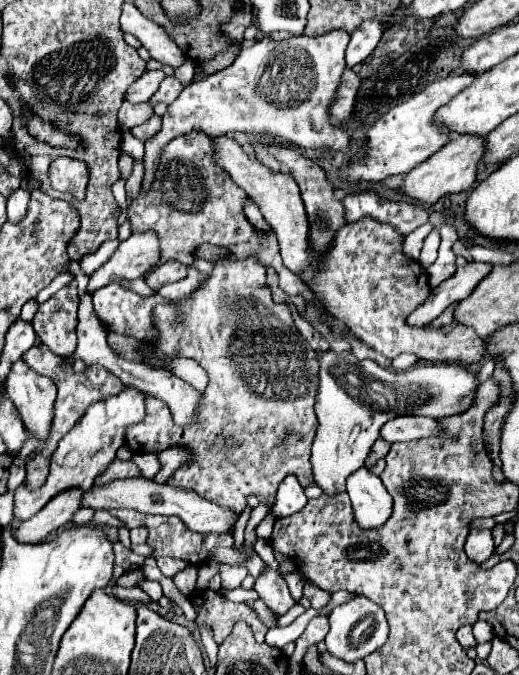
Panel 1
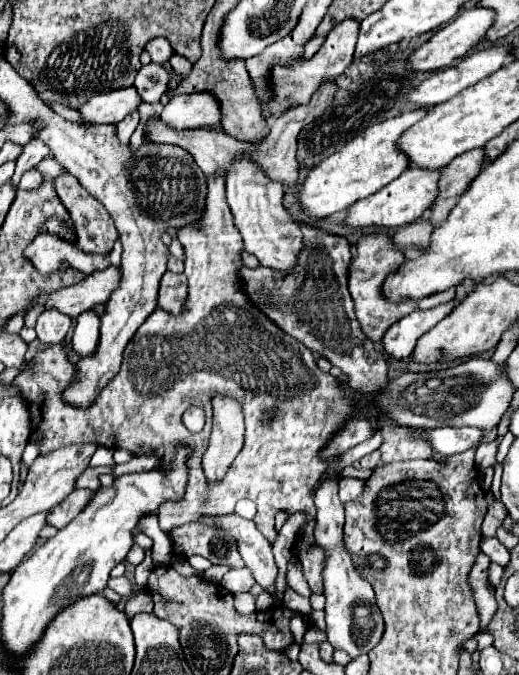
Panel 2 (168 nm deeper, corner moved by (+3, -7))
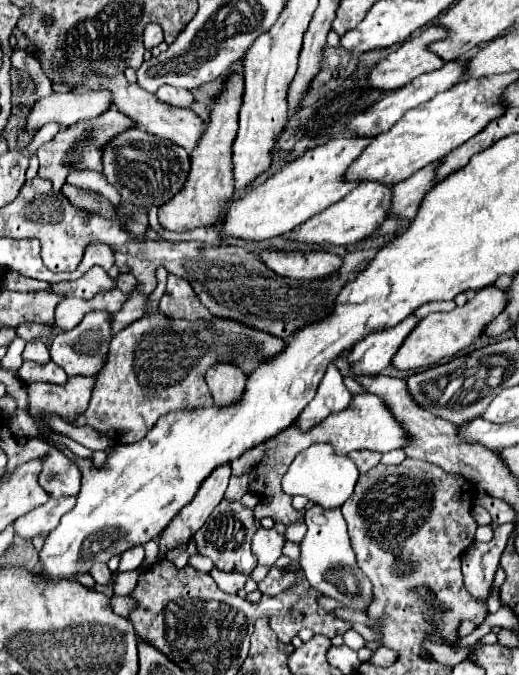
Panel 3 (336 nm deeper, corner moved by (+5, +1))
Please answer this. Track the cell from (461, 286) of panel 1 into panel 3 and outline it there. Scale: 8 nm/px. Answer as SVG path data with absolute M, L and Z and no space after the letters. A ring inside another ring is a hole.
M408 316L398 326L372 332L360 344L356 344L356 348L348 354L348 364L350 364L352 374L354 376L376 376L386 366L390 366L390 360L398 352L402 340L416 326L416 322L418 318Z

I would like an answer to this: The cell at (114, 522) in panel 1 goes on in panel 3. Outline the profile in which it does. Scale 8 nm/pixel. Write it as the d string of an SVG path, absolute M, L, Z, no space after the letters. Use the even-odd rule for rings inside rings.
M197 553L190 557L188 564L204 573L210 573L214 567L213 562L209 558Z

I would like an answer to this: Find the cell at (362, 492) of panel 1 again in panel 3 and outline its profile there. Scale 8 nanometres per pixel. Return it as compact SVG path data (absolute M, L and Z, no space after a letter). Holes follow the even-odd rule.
M312 444L304 452L300 452L290 464L288 472L282 478L282 490L288 496L306 496L320 508L340 508L354 492L358 480L356 464L342 454L336 454L330 444Z

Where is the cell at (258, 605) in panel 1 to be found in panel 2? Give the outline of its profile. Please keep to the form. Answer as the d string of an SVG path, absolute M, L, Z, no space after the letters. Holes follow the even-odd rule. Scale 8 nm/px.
M240 592L240 594L234 594L234 608L238 614L244 614L244 616L250 616L256 612L254 608L254 596L250 596L248 592Z

